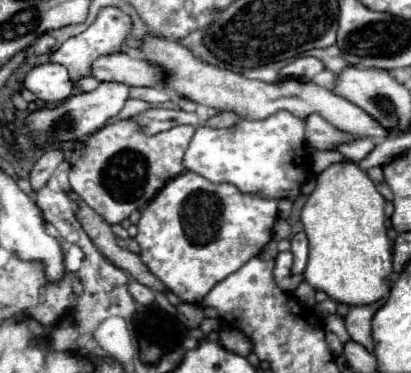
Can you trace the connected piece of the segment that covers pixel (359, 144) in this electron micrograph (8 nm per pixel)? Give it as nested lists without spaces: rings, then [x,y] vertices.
[[[354,139],[352,143],[346,143],[346,145],[338,145],[336,147],[340,153],[344,153],[346,157],[350,157],[352,161],[360,161],[364,159],[372,149],[374,149],[374,143],[370,139]]]

